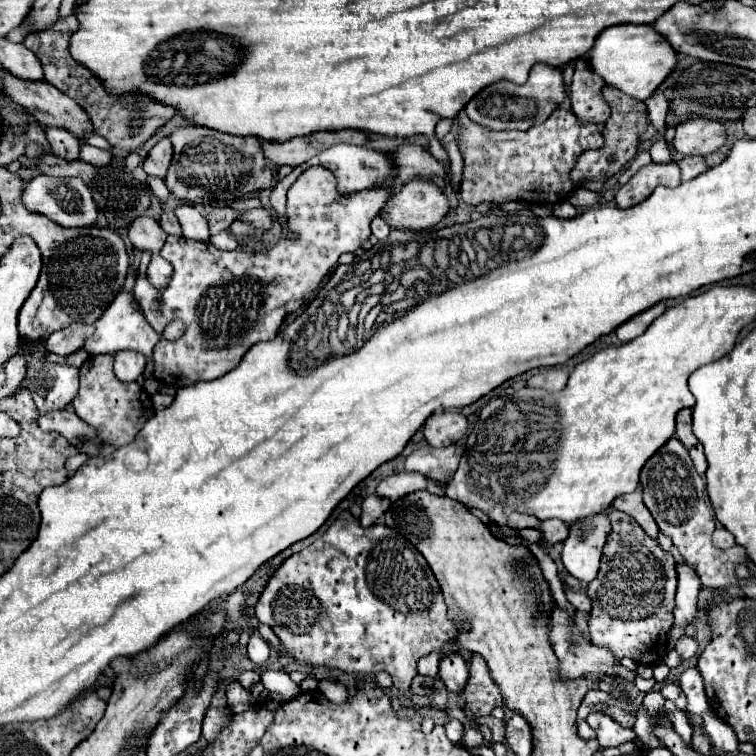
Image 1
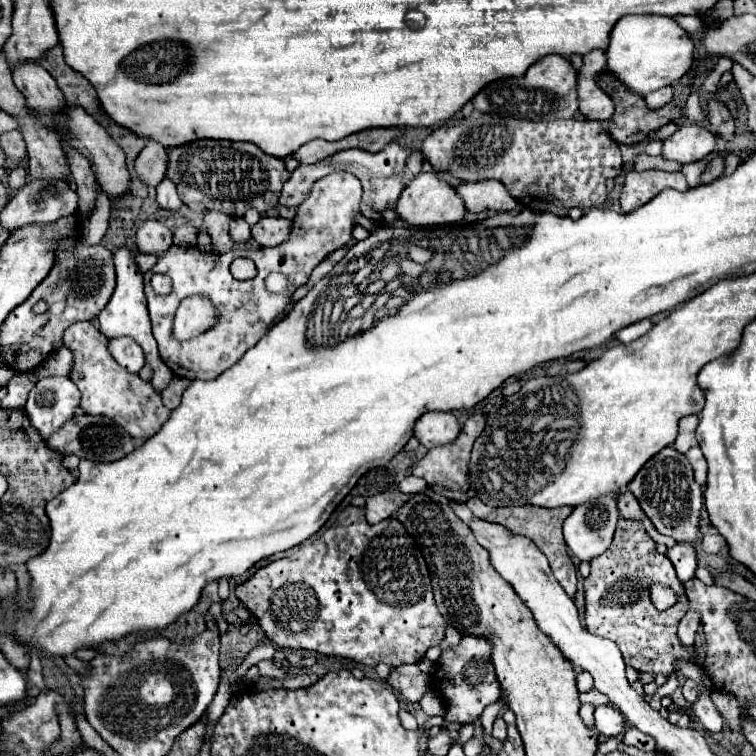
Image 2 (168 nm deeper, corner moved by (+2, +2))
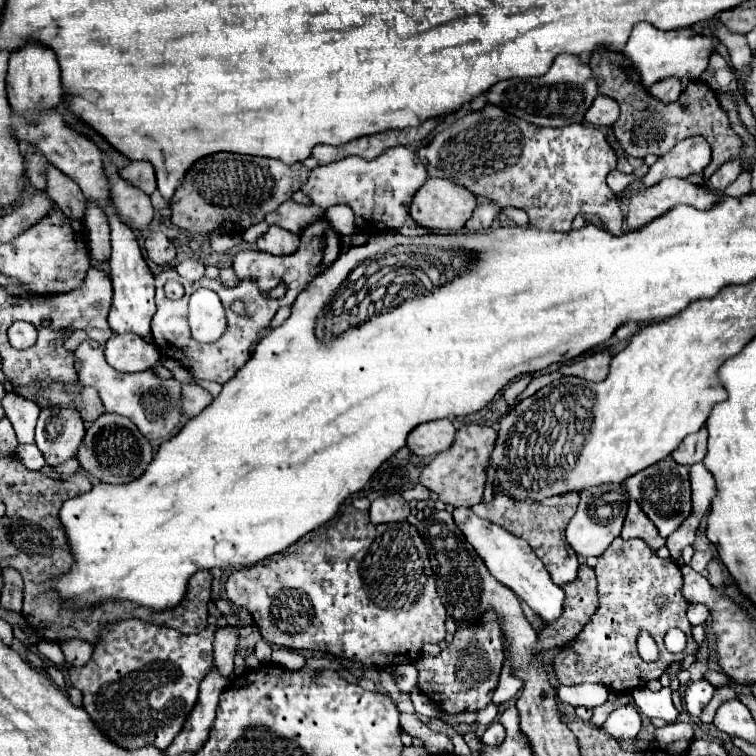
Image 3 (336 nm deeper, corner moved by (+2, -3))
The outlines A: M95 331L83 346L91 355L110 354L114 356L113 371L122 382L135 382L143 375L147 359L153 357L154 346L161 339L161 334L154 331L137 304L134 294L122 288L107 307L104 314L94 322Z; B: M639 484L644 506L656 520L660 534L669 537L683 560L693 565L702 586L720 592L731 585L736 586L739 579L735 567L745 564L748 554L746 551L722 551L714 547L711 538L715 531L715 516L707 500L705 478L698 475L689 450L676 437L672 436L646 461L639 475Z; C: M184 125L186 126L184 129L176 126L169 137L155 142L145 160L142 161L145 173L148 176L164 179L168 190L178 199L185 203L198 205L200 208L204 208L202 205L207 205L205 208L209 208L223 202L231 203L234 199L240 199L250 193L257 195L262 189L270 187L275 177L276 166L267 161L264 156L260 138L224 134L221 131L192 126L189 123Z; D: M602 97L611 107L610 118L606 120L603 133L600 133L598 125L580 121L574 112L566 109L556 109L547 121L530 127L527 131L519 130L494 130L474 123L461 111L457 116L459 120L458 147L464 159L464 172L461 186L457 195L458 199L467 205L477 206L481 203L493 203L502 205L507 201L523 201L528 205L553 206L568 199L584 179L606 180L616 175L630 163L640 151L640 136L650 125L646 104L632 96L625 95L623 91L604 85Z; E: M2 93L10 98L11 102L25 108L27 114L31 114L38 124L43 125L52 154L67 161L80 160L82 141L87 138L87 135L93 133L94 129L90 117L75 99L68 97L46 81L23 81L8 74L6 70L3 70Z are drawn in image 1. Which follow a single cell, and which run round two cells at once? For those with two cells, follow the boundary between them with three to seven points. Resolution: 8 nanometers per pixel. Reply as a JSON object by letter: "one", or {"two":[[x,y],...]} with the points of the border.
{"A":{"two":[[114,357],[120,350],[130,349],[139,351],[147,358]]},"B":"one","C":{"two":[[169,137],[168,142],[172,147],[172,156],[165,179]]},"D":{"two":[[603,133],[603,145],[599,148],[586,150],[575,162],[570,178],[577,185]]},"E":{"two":[[44,128],[58,126],[71,132],[81,141]]}}

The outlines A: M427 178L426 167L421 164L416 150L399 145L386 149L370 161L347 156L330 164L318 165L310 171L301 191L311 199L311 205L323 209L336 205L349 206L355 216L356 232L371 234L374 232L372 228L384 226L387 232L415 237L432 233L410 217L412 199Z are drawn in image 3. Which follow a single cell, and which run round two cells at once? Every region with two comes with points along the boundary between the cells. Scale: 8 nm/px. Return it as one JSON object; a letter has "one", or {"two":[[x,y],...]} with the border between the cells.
{"A":"one"}

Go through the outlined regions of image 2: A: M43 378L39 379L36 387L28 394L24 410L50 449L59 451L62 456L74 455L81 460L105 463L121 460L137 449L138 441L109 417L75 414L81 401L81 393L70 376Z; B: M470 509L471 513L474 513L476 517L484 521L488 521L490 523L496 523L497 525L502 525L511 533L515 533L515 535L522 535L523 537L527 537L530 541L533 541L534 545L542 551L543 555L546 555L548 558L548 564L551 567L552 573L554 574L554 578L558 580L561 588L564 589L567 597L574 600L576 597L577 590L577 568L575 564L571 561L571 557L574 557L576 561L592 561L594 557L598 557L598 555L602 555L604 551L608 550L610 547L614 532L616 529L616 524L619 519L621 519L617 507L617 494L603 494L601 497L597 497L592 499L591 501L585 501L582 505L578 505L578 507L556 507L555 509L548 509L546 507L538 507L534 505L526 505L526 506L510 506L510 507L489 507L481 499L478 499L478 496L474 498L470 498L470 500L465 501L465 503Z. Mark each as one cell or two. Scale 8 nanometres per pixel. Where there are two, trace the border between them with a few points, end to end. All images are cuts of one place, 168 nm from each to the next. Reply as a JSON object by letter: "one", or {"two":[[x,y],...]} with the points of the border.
{"A":{"two":[[75,414],[58,427],[46,440]]},"B":{"two":[[573,508],[562,523],[562,536],[566,549],[571,556]]}}

